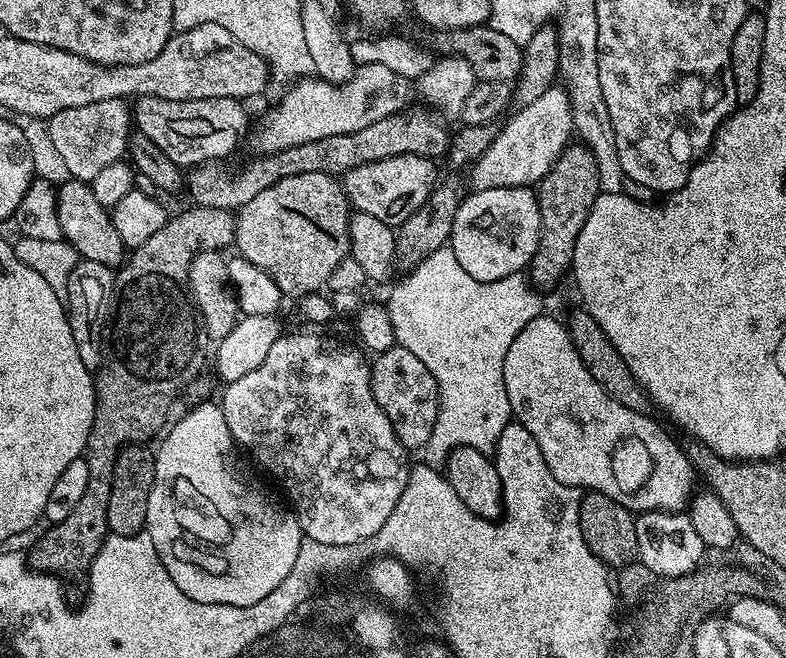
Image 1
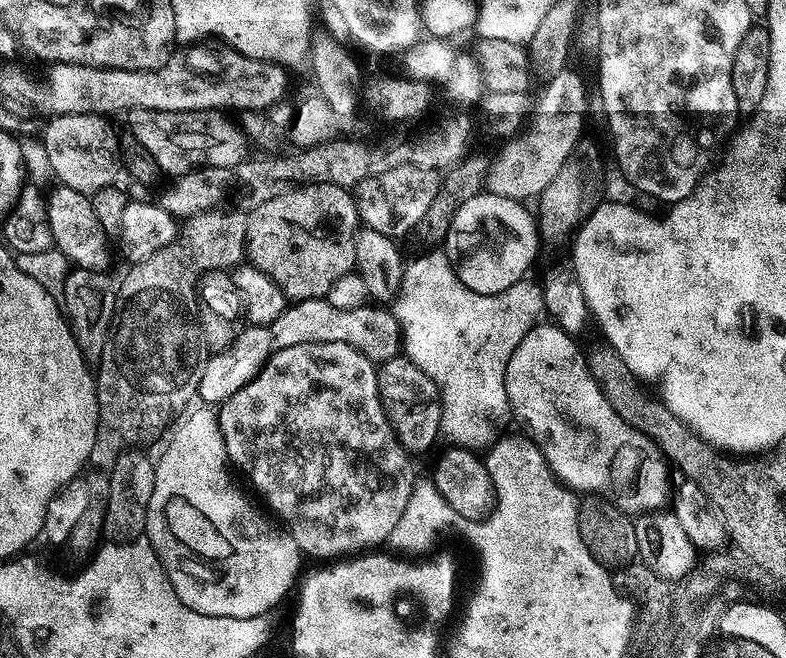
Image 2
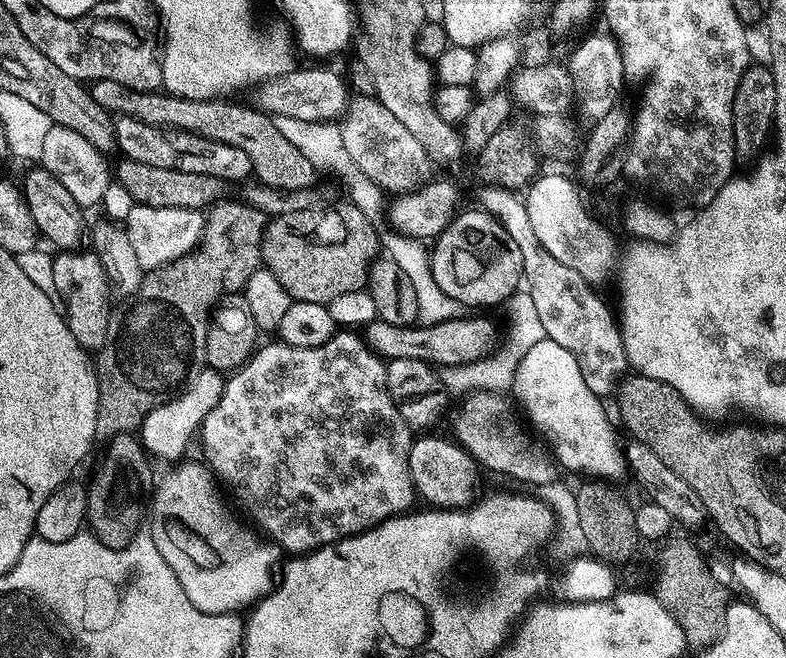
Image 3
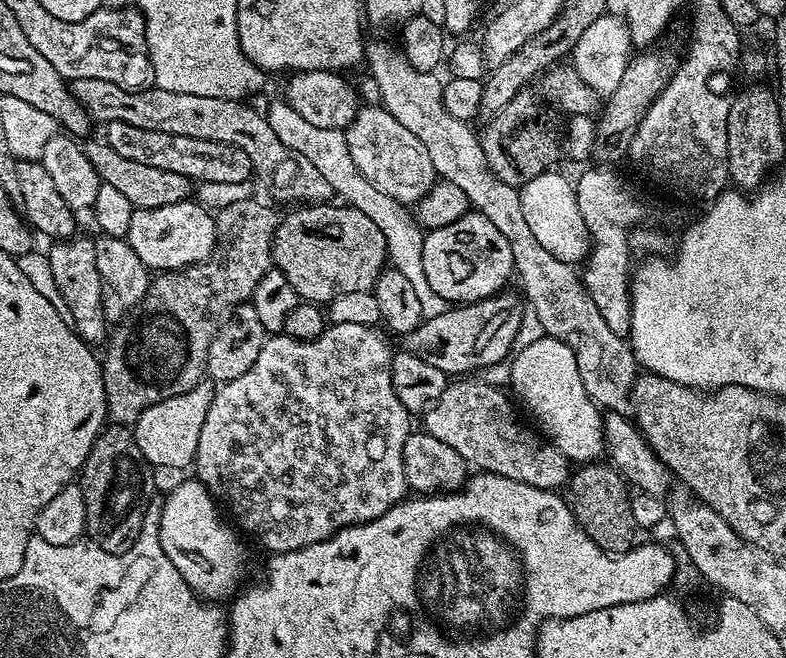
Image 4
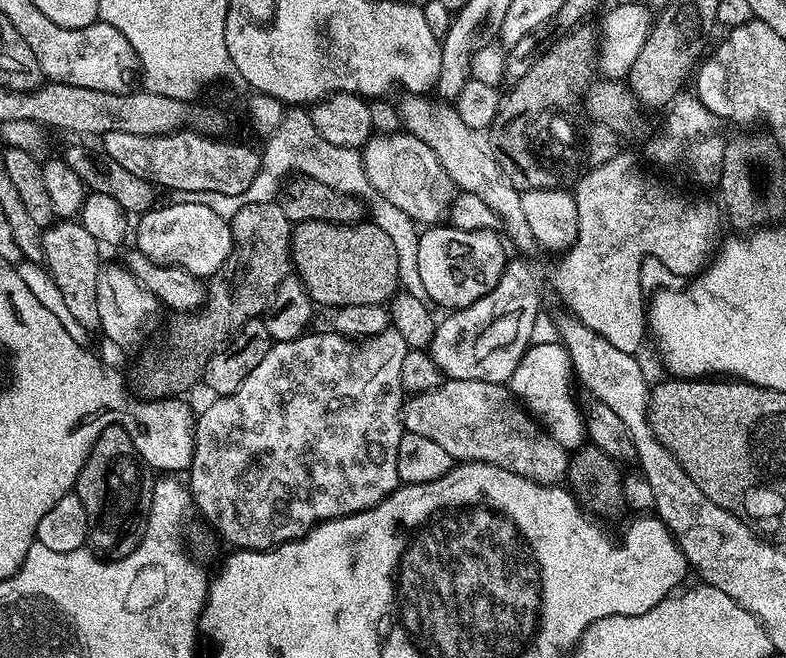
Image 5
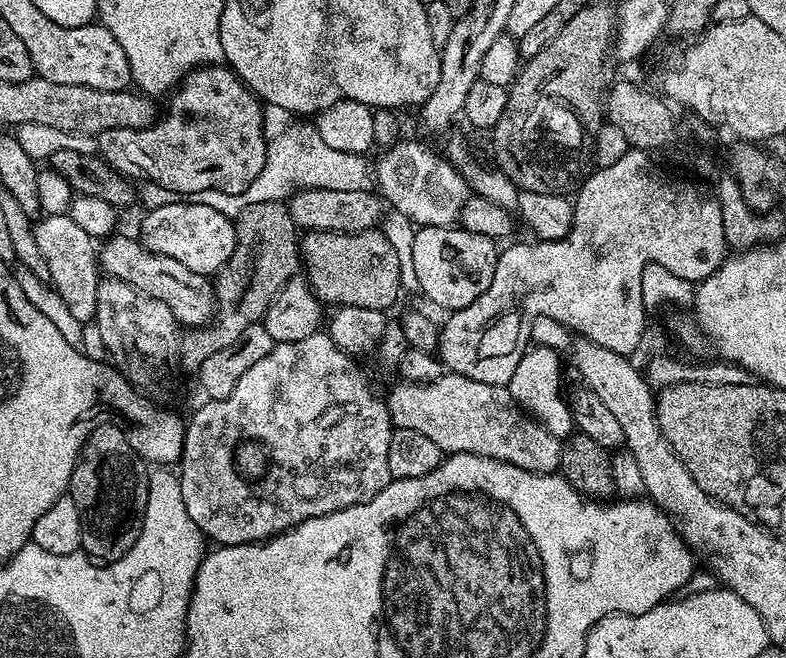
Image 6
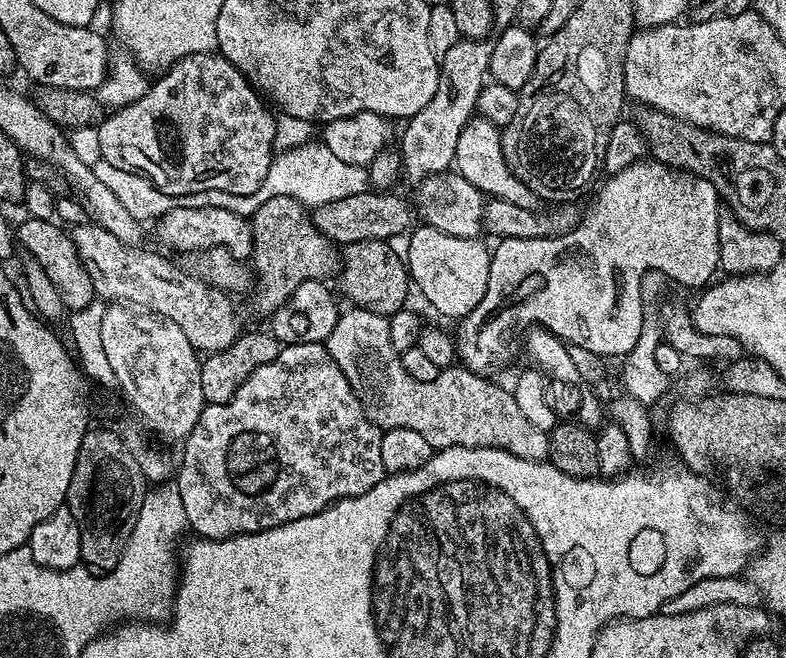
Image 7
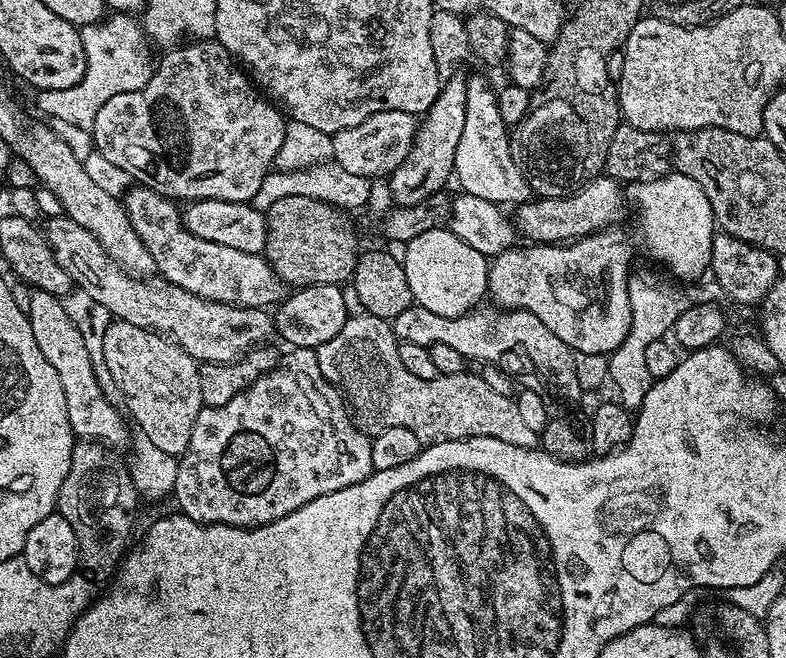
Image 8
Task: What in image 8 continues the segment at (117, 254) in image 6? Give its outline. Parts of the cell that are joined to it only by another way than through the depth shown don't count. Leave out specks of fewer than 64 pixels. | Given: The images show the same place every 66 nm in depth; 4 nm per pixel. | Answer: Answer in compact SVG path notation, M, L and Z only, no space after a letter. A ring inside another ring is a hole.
M65 214L50 217L43 225L58 266L73 278L75 287L90 294L91 298L106 306L117 321L134 323L167 334L176 344L200 364L231 364L269 339L274 332L274 320L265 309L243 308L233 304L214 302L182 290L163 278L137 278L108 256L98 238L71 220Z

